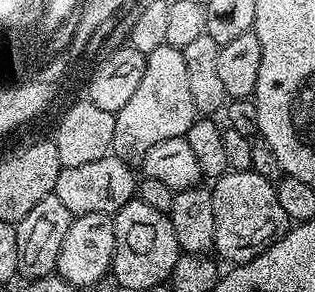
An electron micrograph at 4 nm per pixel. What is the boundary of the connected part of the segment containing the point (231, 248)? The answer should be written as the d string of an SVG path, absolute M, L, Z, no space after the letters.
M228 171L217 178L212 185L212 203L216 211L213 252L223 262L234 261L230 263L235 266L255 261L263 251L285 237L292 227L288 214L280 207L275 182L253 171Z

